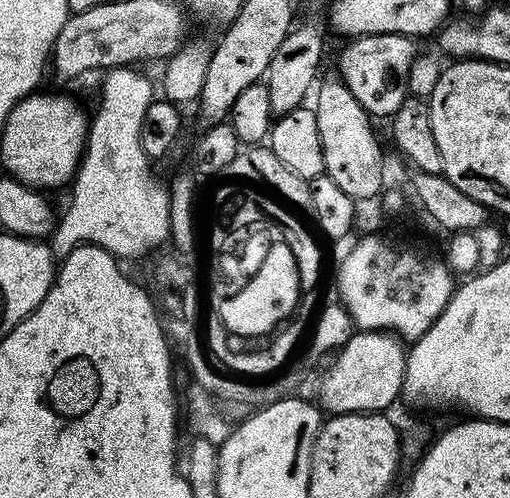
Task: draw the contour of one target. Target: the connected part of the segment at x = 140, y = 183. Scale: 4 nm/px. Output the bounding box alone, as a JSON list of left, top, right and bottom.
[50,67,170,260]

